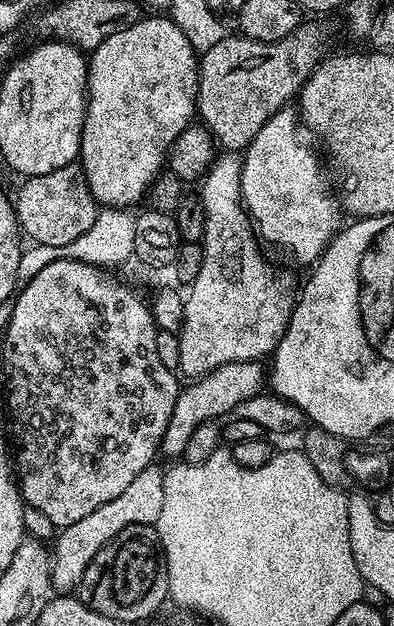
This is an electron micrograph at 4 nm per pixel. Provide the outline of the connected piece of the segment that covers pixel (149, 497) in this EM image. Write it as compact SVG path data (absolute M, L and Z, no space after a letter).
M156 463L148 465L126 487L126 490L118 495L118 498L102 504L97 510L90 512L83 519L78 519L78 522L72 523L70 527L57 534L52 547L53 567L51 569L52 588L57 594L68 595L75 592L94 555L126 527L156 523L158 516L162 513L162 499L165 491L165 470L158 466L159 464Z

